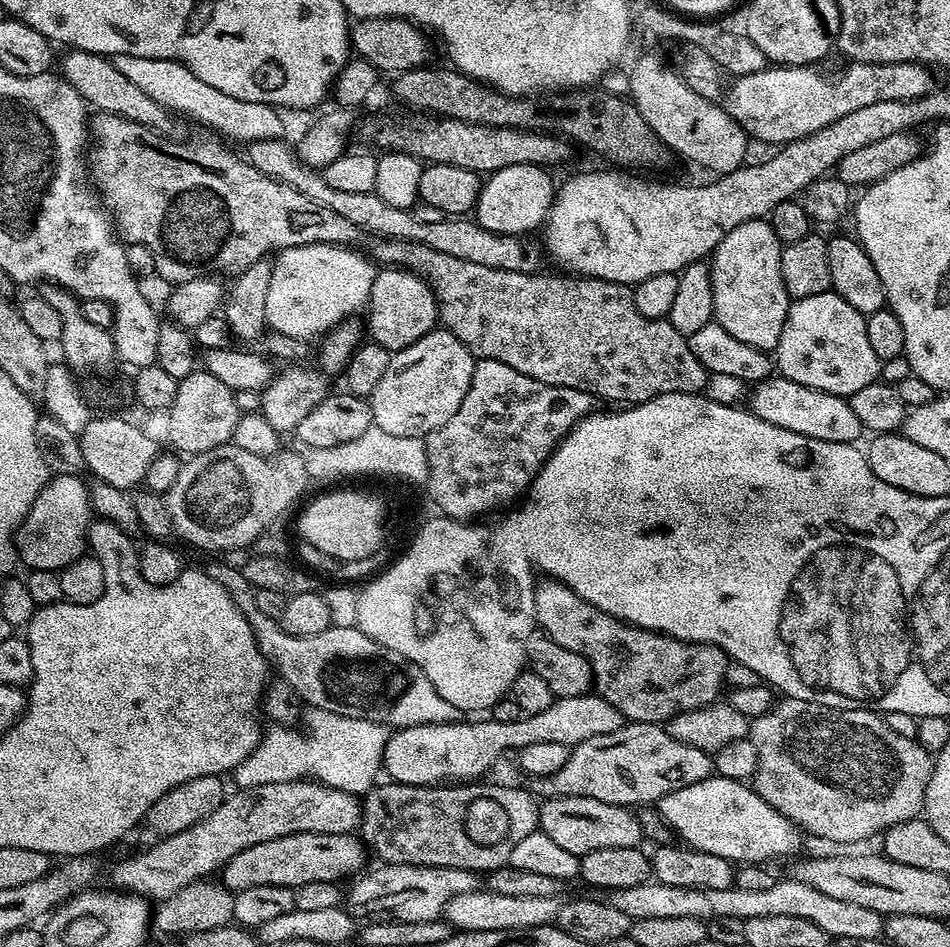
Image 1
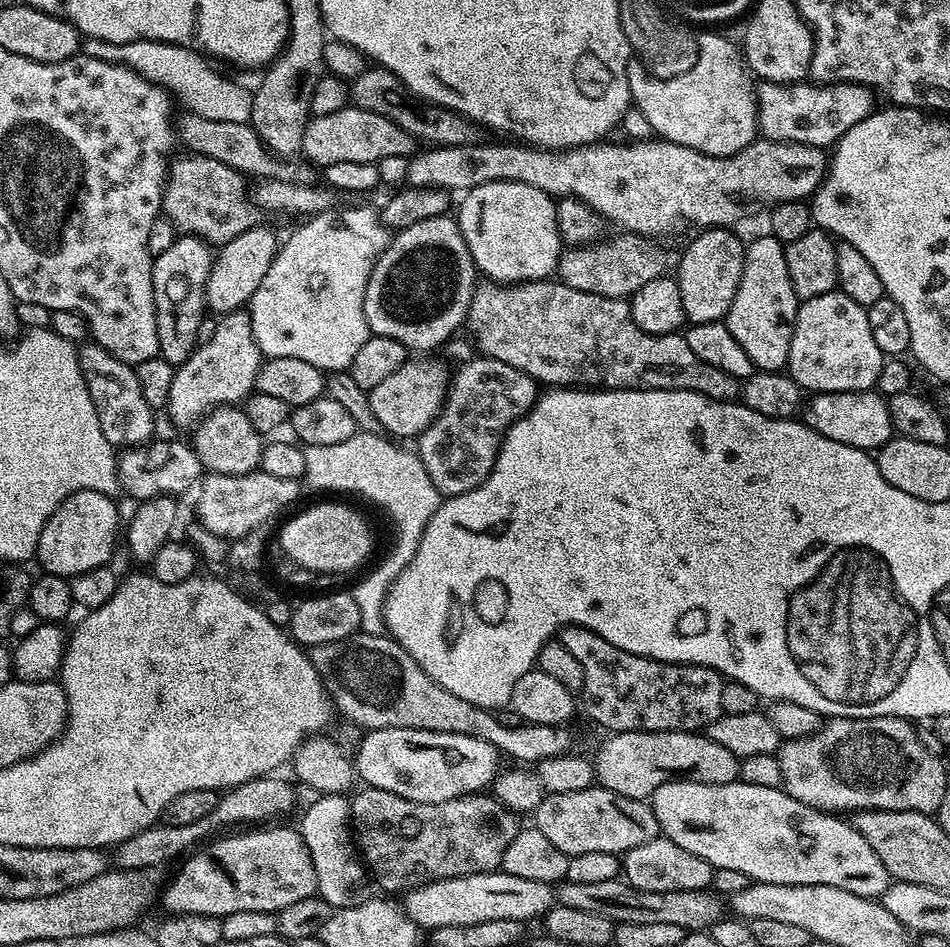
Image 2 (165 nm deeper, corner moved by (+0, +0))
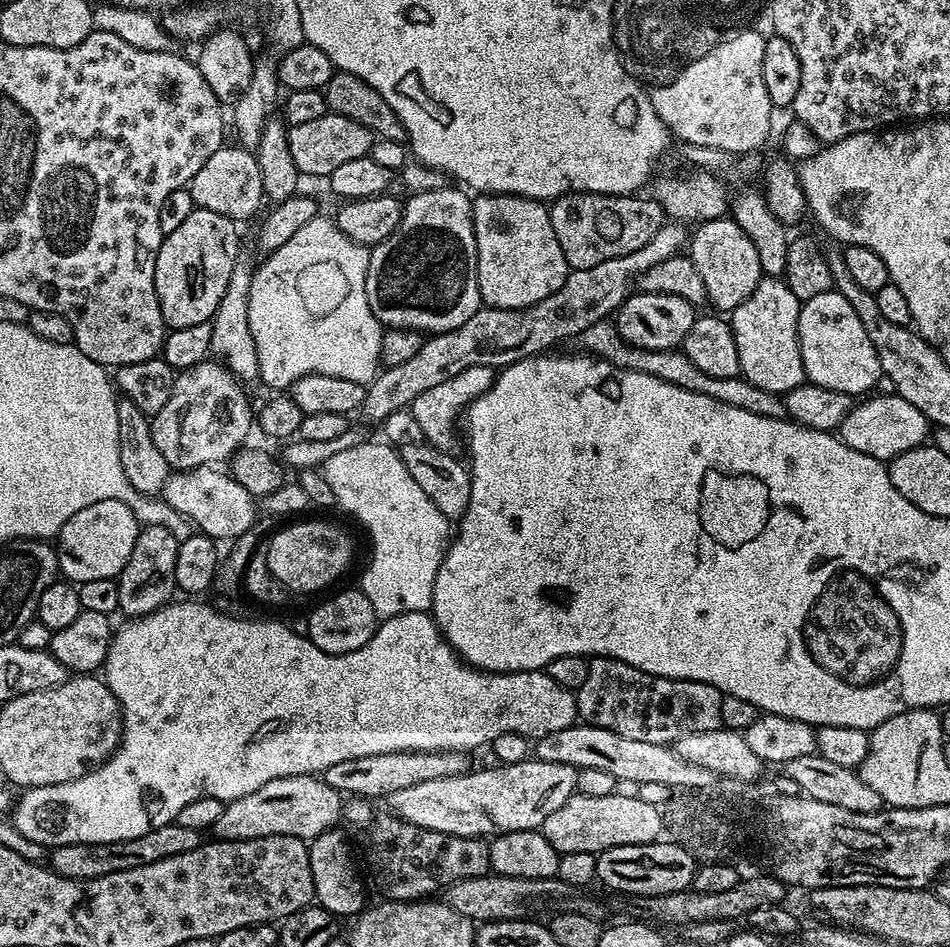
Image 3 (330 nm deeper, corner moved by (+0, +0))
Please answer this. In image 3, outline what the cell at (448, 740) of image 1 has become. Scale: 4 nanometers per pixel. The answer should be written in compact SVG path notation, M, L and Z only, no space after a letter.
M395 752L394 754L369 754L366 758L346 758L322 773L331 788L347 797L362 796L386 798L394 790L406 786L418 786L418 782L430 782L430 778L459 776L465 771L465 757L458 752Z

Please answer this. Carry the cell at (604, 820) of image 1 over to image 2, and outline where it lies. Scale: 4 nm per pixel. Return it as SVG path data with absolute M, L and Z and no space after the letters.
M599 786L573 790L571 794L544 795L534 819L534 827L542 830L542 835L567 856L595 854L597 850L623 854L661 835L658 818L648 800L626 798Z

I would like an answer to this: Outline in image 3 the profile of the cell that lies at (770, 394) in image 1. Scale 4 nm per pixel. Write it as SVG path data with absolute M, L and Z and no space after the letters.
M872 394L861 399L855 407L849 410L849 413L846 414L838 427L838 435L840 439L846 442L846 446L858 450L858 454L870 454L870 458L890 462L898 454L906 454L906 450L919 448L929 439L930 425L926 414L922 414L922 410L918 410L918 406L910 406L910 402L906 402L906 398L895 394L887 394L888 396L876 395Z

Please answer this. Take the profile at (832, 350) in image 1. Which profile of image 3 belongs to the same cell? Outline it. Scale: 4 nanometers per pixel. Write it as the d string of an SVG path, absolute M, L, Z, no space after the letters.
M823 292L801 303L798 342L804 374L809 384L860 398L871 393L875 389L872 387L882 380L878 354L874 354L870 334L866 334L858 314L854 314L854 306L850 306L850 302L846 302L840 292Z

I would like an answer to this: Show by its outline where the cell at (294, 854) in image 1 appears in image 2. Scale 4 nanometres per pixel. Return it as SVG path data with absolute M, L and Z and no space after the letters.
M280 826L224 834L193 851L162 889L162 905L168 911L165 913L217 918L237 910L278 913L294 902L302 902L302 898L317 895L314 862L302 834L295 827L276 827Z

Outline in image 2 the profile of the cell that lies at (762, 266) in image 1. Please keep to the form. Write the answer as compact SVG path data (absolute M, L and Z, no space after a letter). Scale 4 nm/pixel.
M765 234L744 249L744 269L738 282L738 294L730 306L726 323L730 334L738 338L742 350L750 354L753 369L779 372L787 369L790 342L796 325L798 301L786 270L785 245L775 236Z

